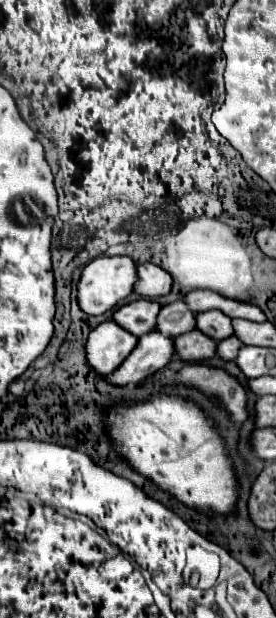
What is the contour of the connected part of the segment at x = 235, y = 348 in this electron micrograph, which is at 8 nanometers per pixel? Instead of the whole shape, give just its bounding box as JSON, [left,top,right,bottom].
[217,335,243,361]

